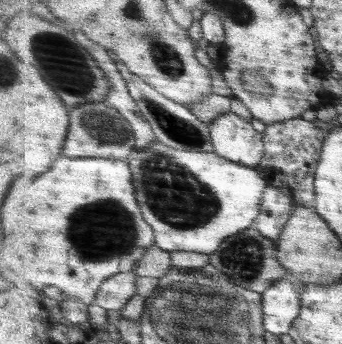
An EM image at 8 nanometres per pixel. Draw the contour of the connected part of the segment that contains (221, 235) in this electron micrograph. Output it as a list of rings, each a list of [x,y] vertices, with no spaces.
[[[156,140],[152,142],[148,148],[142,148],[141,151],[136,151],[131,154],[131,158],[128,159],[130,167],[134,171],[134,187],[138,191],[138,203],[144,211],[144,217],[146,217],[146,222],[153,227],[157,233],[156,244],[158,247],[165,249],[166,251],[198,251],[200,253],[213,254],[220,248],[222,242],[228,239],[232,235],[240,233],[240,231],[245,231],[253,226],[256,222],[256,218],[260,216],[262,212],[262,202],[264,202],[264,192],[270,184],[266,172],[258,172],[257,168],[253,168],[247,165],[238,164],[226,157],[222,157],[216,152],[206,152],[206,151],[179,151],[174,147],[162,142],[162,140]]]

